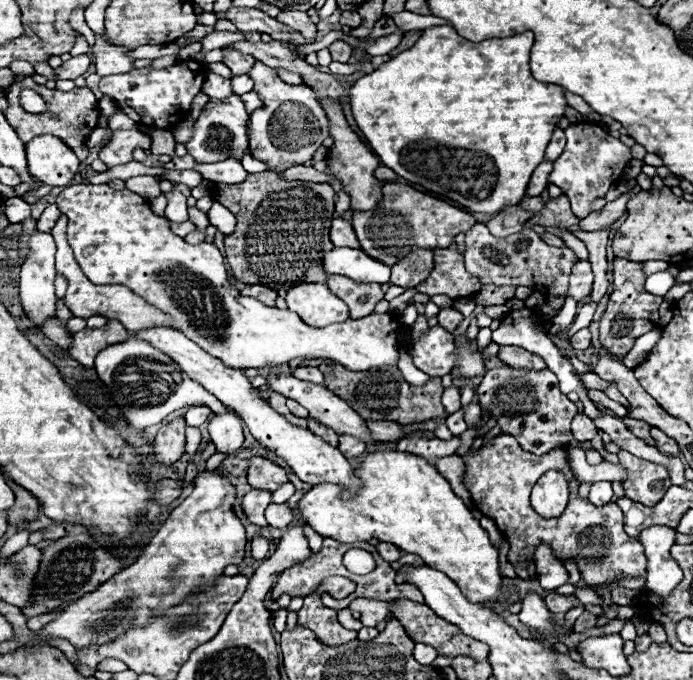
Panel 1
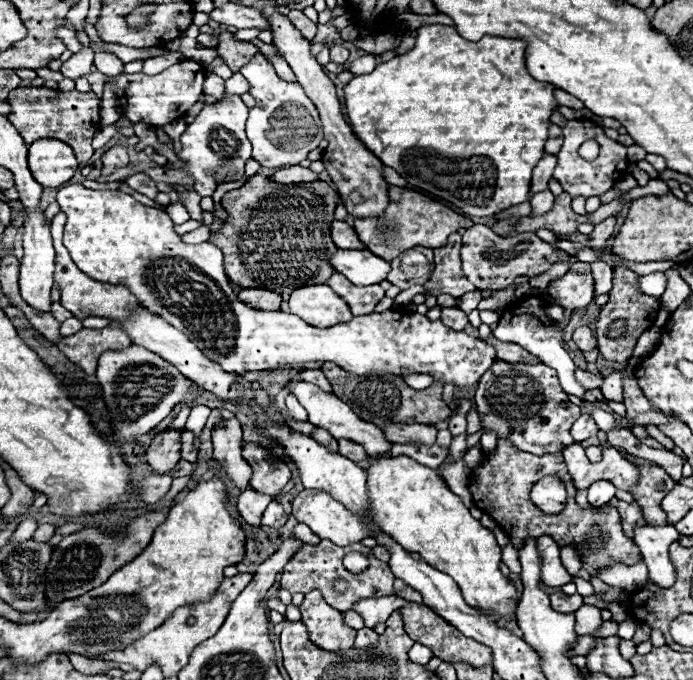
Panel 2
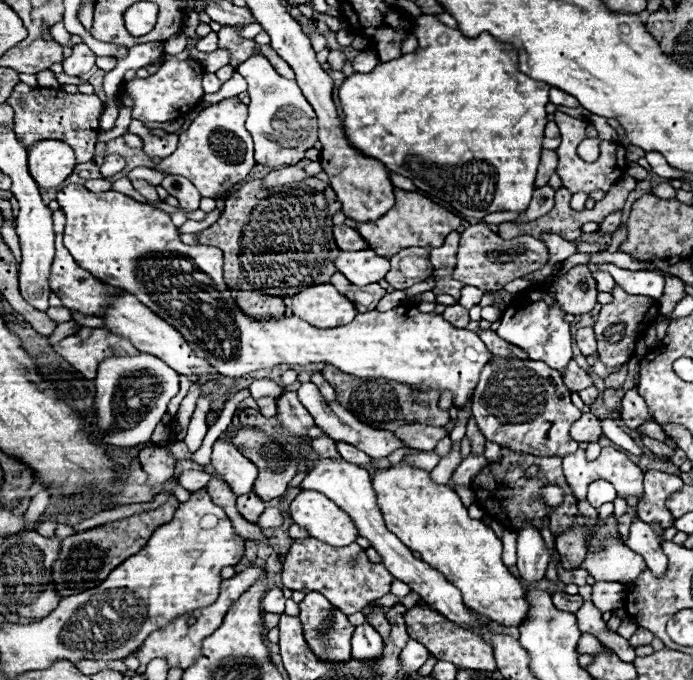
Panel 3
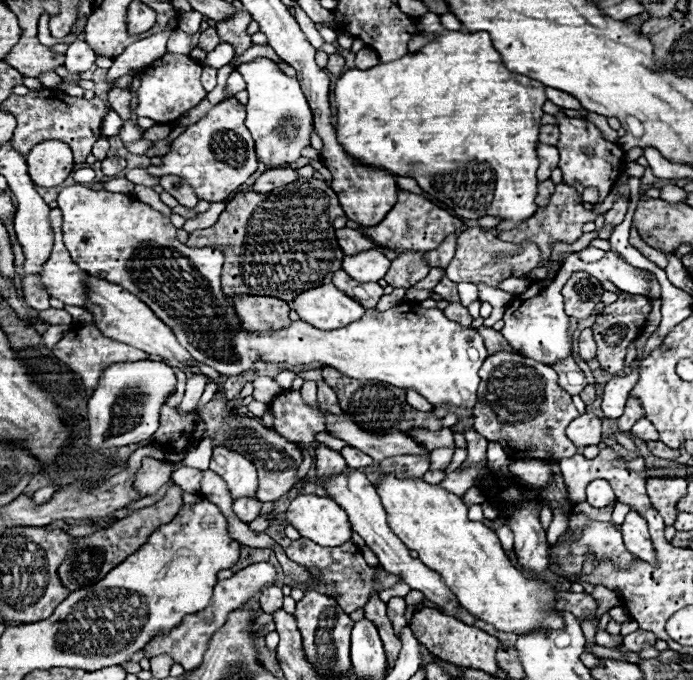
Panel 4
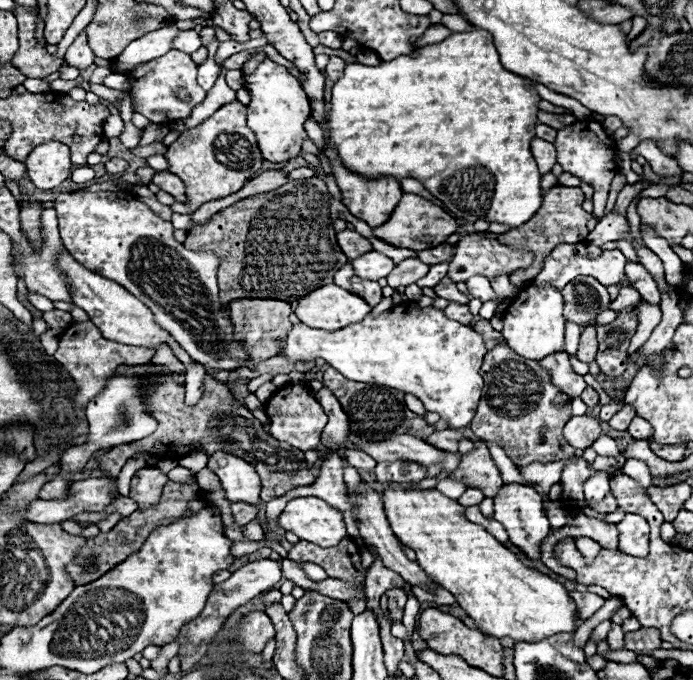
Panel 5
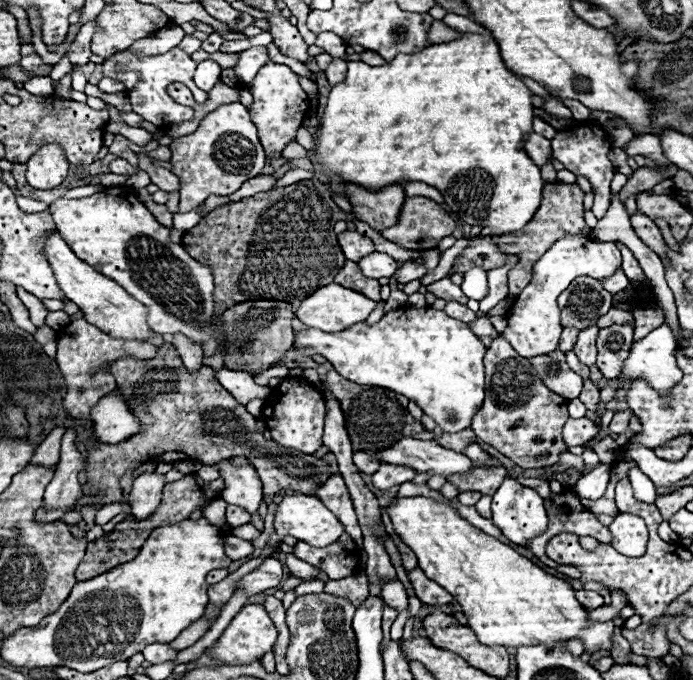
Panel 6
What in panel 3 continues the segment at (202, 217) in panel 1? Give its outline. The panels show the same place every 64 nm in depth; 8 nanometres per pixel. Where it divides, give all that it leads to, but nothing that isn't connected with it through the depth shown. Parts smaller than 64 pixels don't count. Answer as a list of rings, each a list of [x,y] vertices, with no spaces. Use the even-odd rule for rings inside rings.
[[[166,176],[162,182],[162,188],[168,190],[170,196],[176,196],[180,200],[180,208],[194,212],[200,208],[200,192],[194,188],[194,184],[190,184],[190,180],[182,178],[182,176]]]

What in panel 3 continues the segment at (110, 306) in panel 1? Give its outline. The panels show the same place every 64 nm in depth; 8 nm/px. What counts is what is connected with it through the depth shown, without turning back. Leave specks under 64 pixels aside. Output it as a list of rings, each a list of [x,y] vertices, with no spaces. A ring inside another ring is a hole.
[[[62,210],[54,212],[54,236],[56,236],[56,256],[52,262],[52,272],[50,272],[50,288],[52,292],[56,292],[62,300],[62,306],[68,310],[74,310],[78,314],[86,314],[86,316],[102,316],[106,314],[106,308],[110,302],[114,302],[124,290],[122,288],[114,288],[108,286],[100,280],[96,280],[94,276],[90,276],[90,272],[82,270],[74,258],[70,256],[70,252],[62,246],[62,232],[64,232],[64,222],[66,216]]]

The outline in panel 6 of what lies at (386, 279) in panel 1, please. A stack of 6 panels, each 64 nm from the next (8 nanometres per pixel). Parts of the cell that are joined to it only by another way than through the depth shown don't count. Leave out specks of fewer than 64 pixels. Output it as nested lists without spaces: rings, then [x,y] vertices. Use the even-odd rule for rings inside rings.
[[[372,252],[370,256],[364,256],[362,260],[358,260],[358,266],[364,276],[376,278],[376,280],[390,278],[398,268],[398,264],[384,252]]]

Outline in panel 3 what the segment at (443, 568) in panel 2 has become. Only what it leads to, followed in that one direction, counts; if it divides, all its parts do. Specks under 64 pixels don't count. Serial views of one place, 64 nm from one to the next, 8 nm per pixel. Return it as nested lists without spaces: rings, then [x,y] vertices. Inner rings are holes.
[[[406,462],[376,470],[372,486],[386,528],[410,550],[418,550],[424,562],[440,570],[462,592],[468,608],[494,622],[502,622],[504,626],[522,624],[528,612],[526,590],[504,566],[502,542],[486,524],[482,524],[482,520],[468,516],[468,510],[452,488],[436,484],[430,478],[430,472],[410,468]]]

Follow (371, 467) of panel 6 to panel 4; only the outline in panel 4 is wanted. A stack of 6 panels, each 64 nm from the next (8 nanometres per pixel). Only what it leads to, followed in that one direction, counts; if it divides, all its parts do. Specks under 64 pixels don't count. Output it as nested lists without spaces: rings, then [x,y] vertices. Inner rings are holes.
[[[344,446],[340,450],[340,454],[344,456],[344,460],[346,460],[346,464],[350,468],[364,468],[364,466],[370,466],[374,462],[370,456],[366,456],[364,452],[360,452],[360,450],[352,448],[352,446]]]

